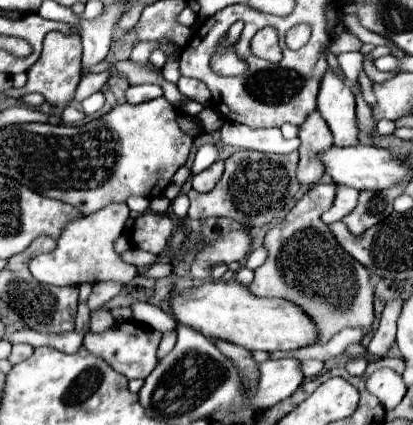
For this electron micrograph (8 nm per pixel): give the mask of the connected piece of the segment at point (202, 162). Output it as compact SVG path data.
M203 144L197 154L195 154L195 162L193 162L193 174L199 174L201 170L209 168L213 162L219 160L219 146L217 144Z

